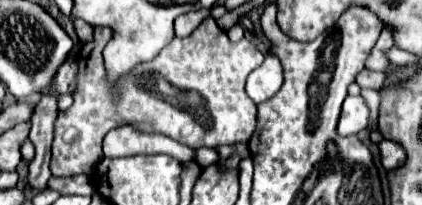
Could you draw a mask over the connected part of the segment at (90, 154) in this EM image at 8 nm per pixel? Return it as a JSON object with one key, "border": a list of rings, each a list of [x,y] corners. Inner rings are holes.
{"border":[[[208,16],[190,36],[178,38],[162,48],[162,52],[152,60],[136,66],[132,74],[124,80],[122,86],[122,102],[116,106],[104,86],[104,64],[102,64],[102,50],[112,38],[110,28],[94,28],[94,40],[86,42],[80,50],[80,72],[78,72],[78,90],[74,92],[74,104],[66,112],[60,112],[56,120],[56,132],[52,142],[52,162],[50,172],[52,176],[74,176],[74,174],[92,174],[96,164],[102,160],[102,140],[104,136],[124,124],[130,124],[142,132],[162,132],[186,146],[192,148],[218,148],[224,144],[234,142],[248,142],[256,128],[256,104],[250,100],[250,96],[244,90],[246,76],[262,64],[264,54],[258,50],[258,46],[242,38],[238,42],[232,42],[224,30],[218,28],[216,20]]]}

